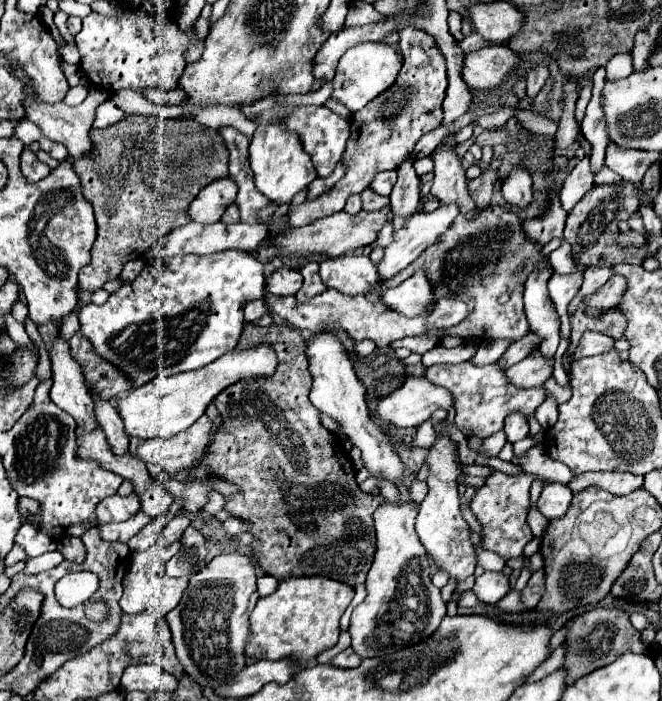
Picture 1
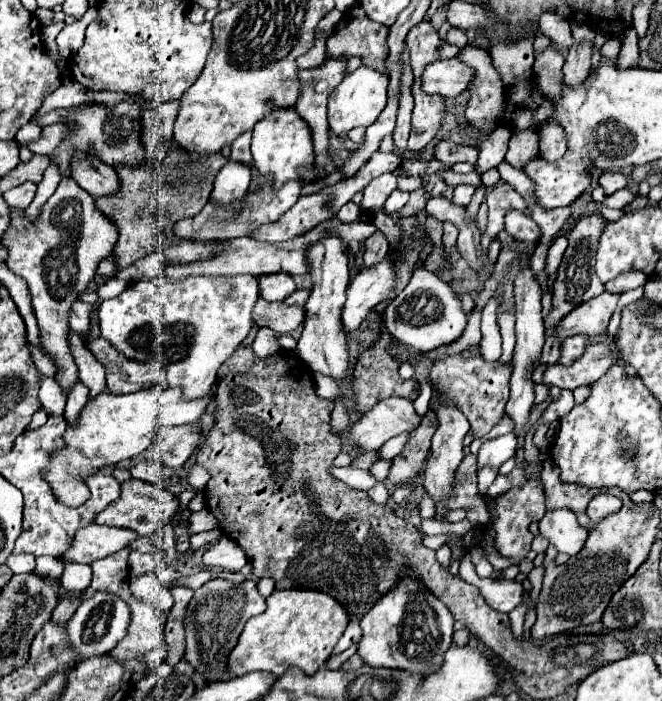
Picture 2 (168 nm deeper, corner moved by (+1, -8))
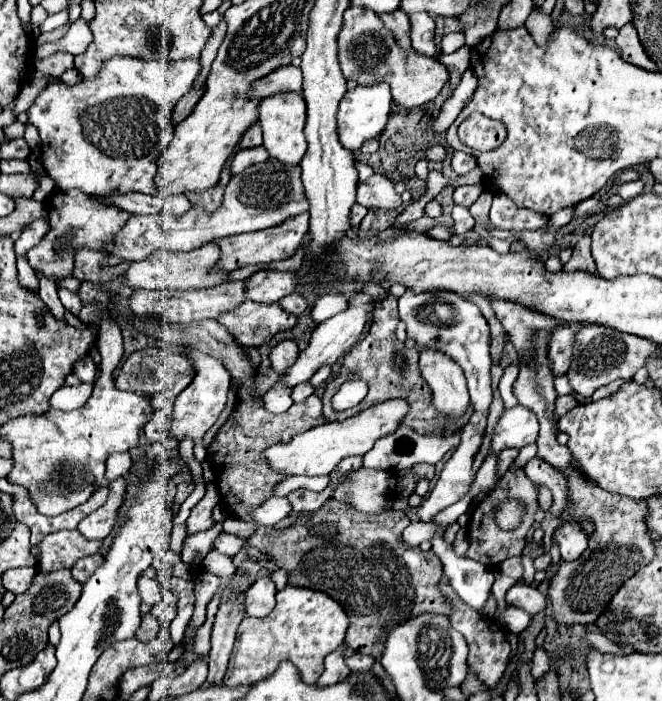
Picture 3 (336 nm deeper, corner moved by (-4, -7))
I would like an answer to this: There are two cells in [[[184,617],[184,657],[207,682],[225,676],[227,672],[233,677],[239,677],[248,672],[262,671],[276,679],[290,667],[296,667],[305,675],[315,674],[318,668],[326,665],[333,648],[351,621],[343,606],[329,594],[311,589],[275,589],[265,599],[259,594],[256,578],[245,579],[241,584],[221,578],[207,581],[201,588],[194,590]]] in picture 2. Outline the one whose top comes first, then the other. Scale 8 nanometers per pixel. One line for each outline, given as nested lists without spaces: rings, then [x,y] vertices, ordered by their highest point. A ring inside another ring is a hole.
[[[221,578],[207,581],[201,588],[194,590],[193,599],[186,608],[185,659],[207,682],[225,676],[228,672],[228,654],[239,641],[247,620],[262,614],[265,609],[266,599],[259,594],[256,578],[245,579],[241,584]]]
[[[275,589],[266,599],[265,612],[249,618],[243,627],[239,641],[228,654],[228,673],[239,677],[248,672],[262,671],[275,676],[276,679],[290,667],[296,667],[305,675],[315,674],[318,668],[326,665],[349,621],[350,616],[346,614],[343,606],[329,594],[311,589]]]

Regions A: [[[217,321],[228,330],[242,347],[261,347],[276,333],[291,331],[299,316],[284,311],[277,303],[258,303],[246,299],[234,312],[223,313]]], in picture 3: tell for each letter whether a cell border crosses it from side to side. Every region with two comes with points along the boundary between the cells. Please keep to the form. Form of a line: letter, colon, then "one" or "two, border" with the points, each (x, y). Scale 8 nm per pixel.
A: one

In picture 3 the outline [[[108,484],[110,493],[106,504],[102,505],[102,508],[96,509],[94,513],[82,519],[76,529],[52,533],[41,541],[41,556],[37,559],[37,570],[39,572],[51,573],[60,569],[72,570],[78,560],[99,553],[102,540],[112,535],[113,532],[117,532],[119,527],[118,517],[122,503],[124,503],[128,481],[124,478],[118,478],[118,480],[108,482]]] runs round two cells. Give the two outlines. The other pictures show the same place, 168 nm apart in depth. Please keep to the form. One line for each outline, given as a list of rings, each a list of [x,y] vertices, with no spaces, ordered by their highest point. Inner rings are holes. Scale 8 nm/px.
[[[118,478],[108,484],[110,493],[106,504],[87,515],[78,524],[78,531],[88,539],[103,540],[118,530],[118,517],[122,503],[124,503],[128,481]]]
[[[61,530],[41,541],[41,556],[37,559],[37,570],[51,573],[60,569],[71,569],[83,557],[99,553],[102,540],[88,539],[78,531]]]

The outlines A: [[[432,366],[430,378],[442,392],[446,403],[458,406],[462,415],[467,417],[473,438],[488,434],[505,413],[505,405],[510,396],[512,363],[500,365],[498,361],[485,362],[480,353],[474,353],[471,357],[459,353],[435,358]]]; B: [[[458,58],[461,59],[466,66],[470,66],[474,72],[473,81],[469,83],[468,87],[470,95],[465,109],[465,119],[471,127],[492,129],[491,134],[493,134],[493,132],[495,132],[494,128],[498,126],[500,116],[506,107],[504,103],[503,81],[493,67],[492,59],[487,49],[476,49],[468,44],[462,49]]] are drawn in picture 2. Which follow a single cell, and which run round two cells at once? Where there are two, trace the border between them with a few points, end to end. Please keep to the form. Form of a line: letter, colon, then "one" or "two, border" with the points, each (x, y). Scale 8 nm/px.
A: one
B: one

